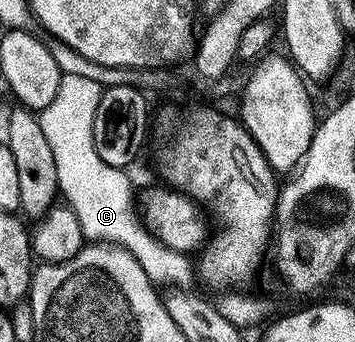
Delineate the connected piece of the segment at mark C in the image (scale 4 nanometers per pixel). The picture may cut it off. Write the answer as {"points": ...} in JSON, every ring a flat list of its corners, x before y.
{"points":[[65,72,55,99,38,115,56,163,59,194,78,217,85,240,122,247,142,265,146,277,154,285,187,288,196,275,189,254,162,247,159,239,140,222,128,173,123,168,107,165,98,156,94,147,93,121,103,86,92,78,81,72]]}

